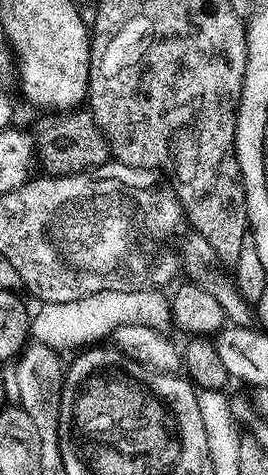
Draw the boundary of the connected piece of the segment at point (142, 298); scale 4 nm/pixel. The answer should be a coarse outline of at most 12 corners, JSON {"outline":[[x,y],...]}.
{"outline":[[161,289],[109,290],[48,302],[33,341],[90,348],[124,324],[165,331]]}

